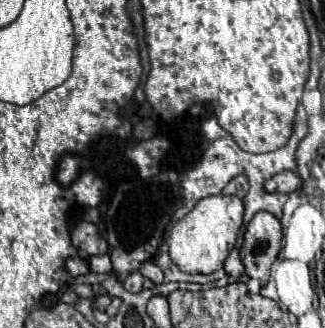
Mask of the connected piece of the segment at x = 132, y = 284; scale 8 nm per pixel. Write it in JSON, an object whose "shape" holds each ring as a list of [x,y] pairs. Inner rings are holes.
{"shape":[[[135,271],[135,273],[131,273],[127,279],[125,279],[125,287],[127,287],[127,291],[131,291],[131,293],[137,293],[137,291],[141,291],[143,289],[143,275],[139,273],[139,271]]]}

